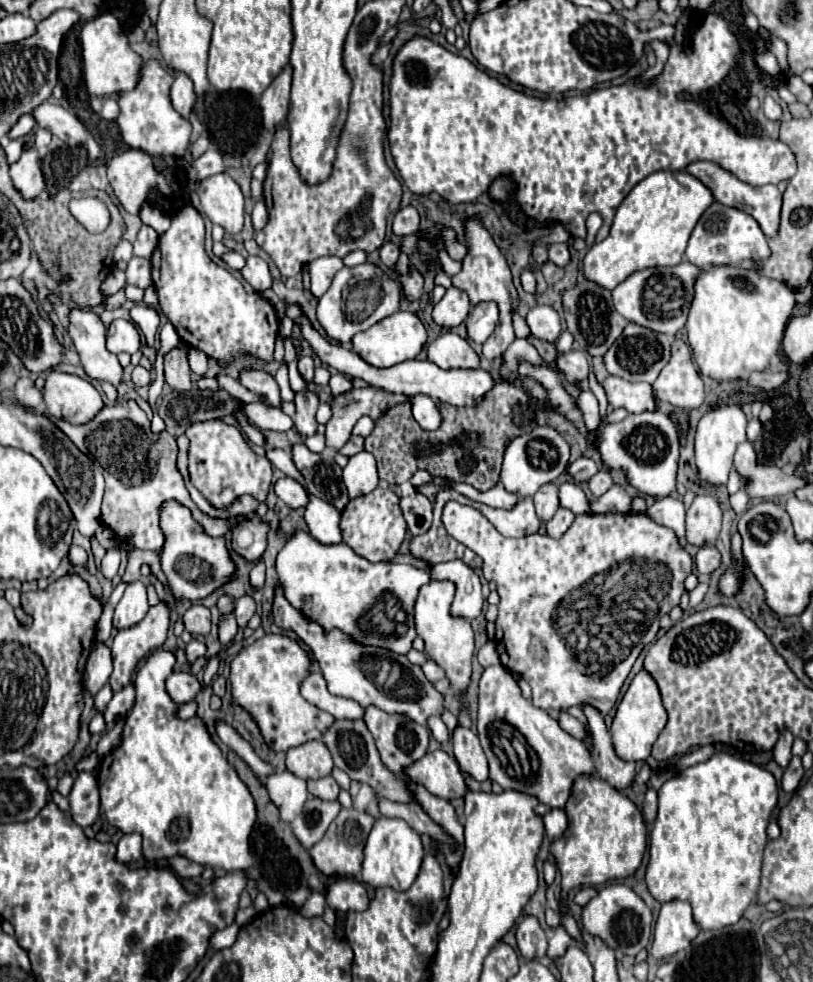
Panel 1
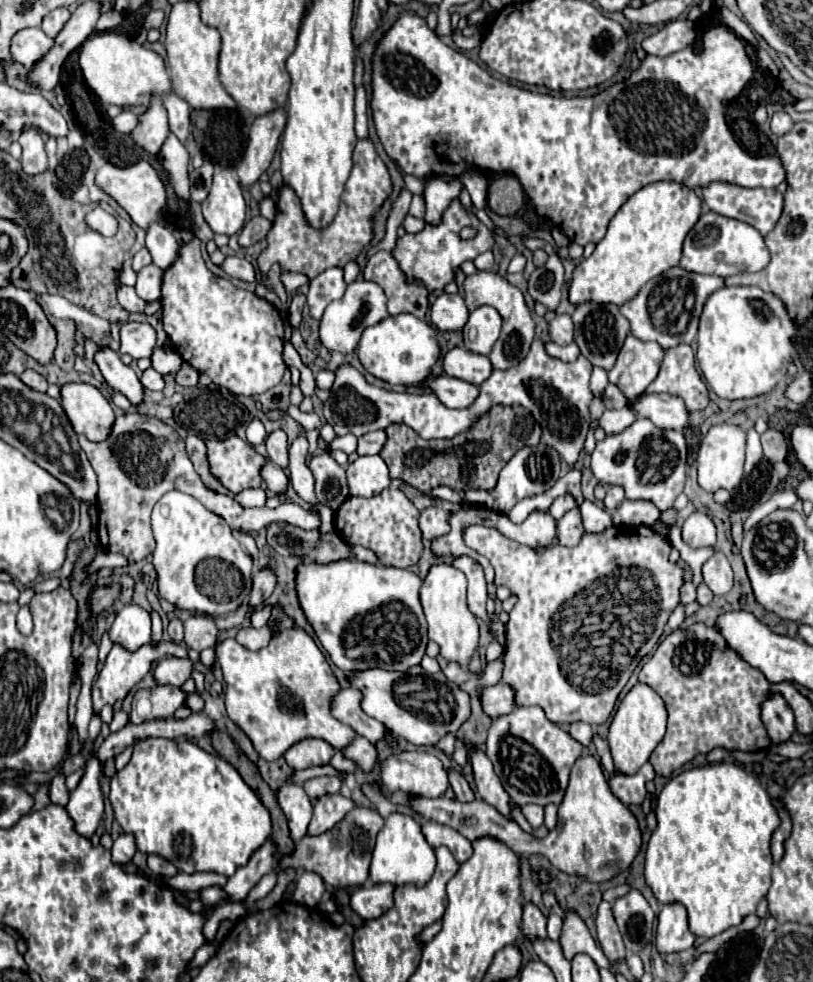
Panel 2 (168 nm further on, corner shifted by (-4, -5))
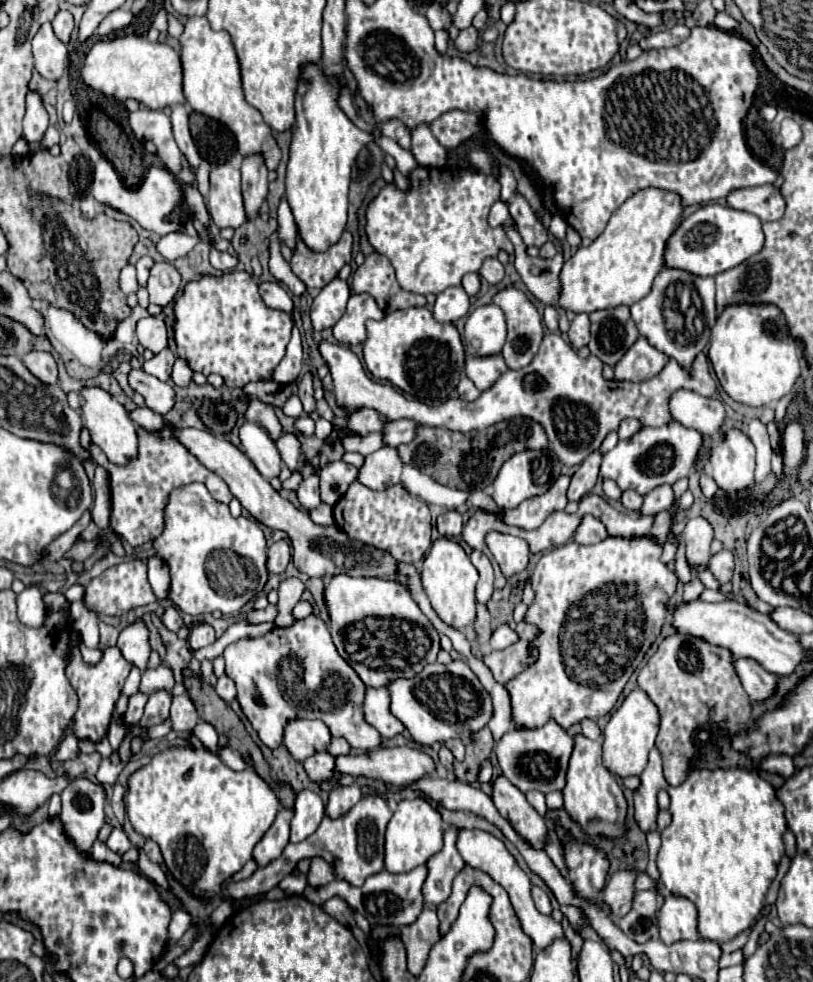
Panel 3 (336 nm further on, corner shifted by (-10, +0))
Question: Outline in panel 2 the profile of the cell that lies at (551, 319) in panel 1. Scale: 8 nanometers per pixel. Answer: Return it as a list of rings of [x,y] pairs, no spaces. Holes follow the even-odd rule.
[[[556,315],[550,325],[548,325],[548,333],[550,333],[550,339],[556,343],[556,345],[568,345],[574,341],[574,325],[572,325],[572,319],[570,315]]]

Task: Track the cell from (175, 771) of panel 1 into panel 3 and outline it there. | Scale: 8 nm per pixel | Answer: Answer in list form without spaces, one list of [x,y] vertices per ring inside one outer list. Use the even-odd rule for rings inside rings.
[[[188,746],[164,750],[154,756],[150,764],[132,774],[126,790],[126,810],[134,830],[152,838],[160,846],[170,876],[202,900],[212,900],[220,894],[222,884],[252,858],[254,846],[274,822],[278,808],[280,802],[276,794],[254,770],[234,772],[218,756]],[[188,770],[192,770],[192,778],[184,780],[184,772]]]

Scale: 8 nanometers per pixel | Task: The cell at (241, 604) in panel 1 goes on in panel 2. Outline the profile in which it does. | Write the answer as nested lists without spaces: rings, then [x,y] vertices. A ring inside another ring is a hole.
[[[268,569],[260,571],[260,573],[254,577],[254,583],[252,583],[252,591],[250,591],[250,601],[248,601],[248,605],[250,605],[250,607],[254,607],[254,609],[262,607],[262,605],[268,601],[268,597],[272,595],[274,587],[276,587],[276,577],[274,577]]]

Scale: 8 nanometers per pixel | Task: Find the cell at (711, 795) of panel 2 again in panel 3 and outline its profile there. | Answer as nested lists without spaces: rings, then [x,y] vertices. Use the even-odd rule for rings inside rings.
[[[716,768],[716,770],[692,770],[686,778],[684,784],[680,786],[668,786],[666,788],[668,796],[670,796],[670,814],[672,814],[672,824],[662,830],[662,848],[658,852],[658,870],[660,870],[660,880],[664,884],[664,888],[676,896],[684,896],[688,900],[692,900],[698,908],[698,932],[702,938],[706,940],[714,940],[714,942],[728,942],[734,936],[738,936],[744,930],[750,930],[758,918],[758,912],[764,904],[764,896],[770,888],[770,882],[776,876],[776,868],[780,864],[780,858],[784,856],[784,842],[782,842],[782,834],[786,832],[786,818],[784,818],[784,808],[782,802],[776,796],[776,790],[762,780],[758,774],[742,770],[742,768]]]

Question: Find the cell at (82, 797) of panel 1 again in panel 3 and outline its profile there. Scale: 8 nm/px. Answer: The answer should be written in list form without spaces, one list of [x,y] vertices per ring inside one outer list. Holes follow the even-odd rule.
[[[76,778],[62,790],[60,798],[60,824],[76,850],[88,854],[100,828],[104,826],[104,790],[100,784]]]

